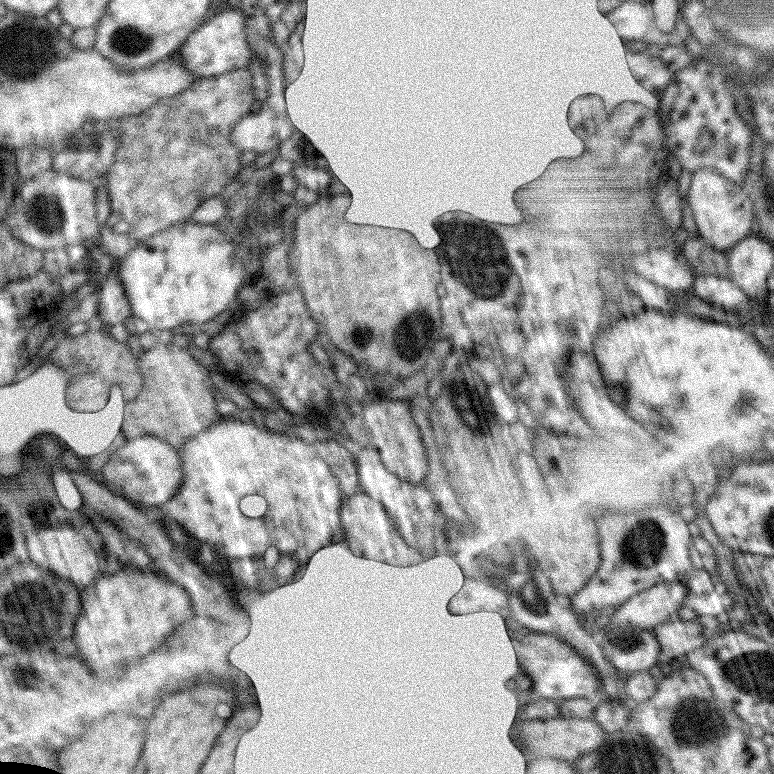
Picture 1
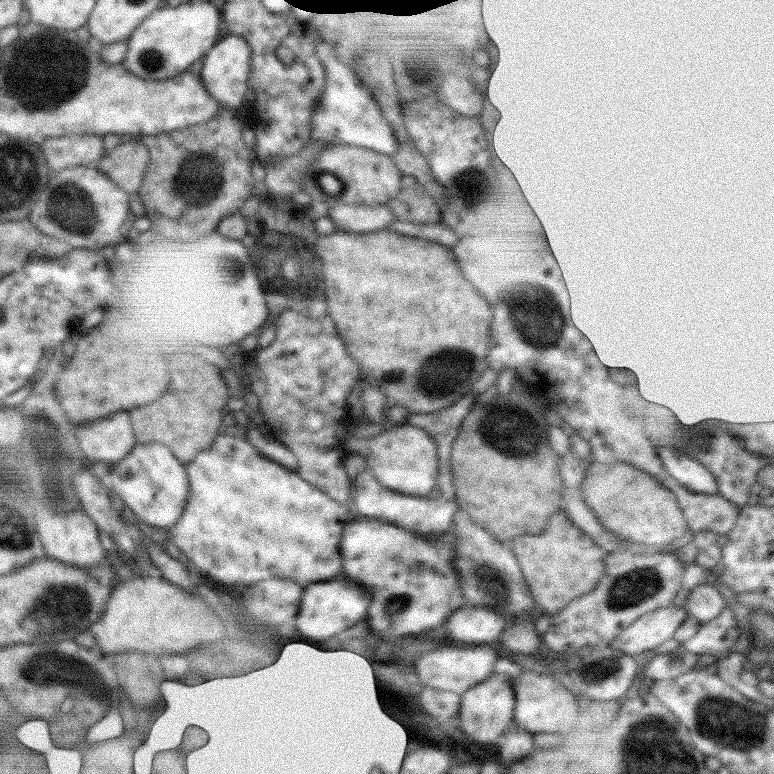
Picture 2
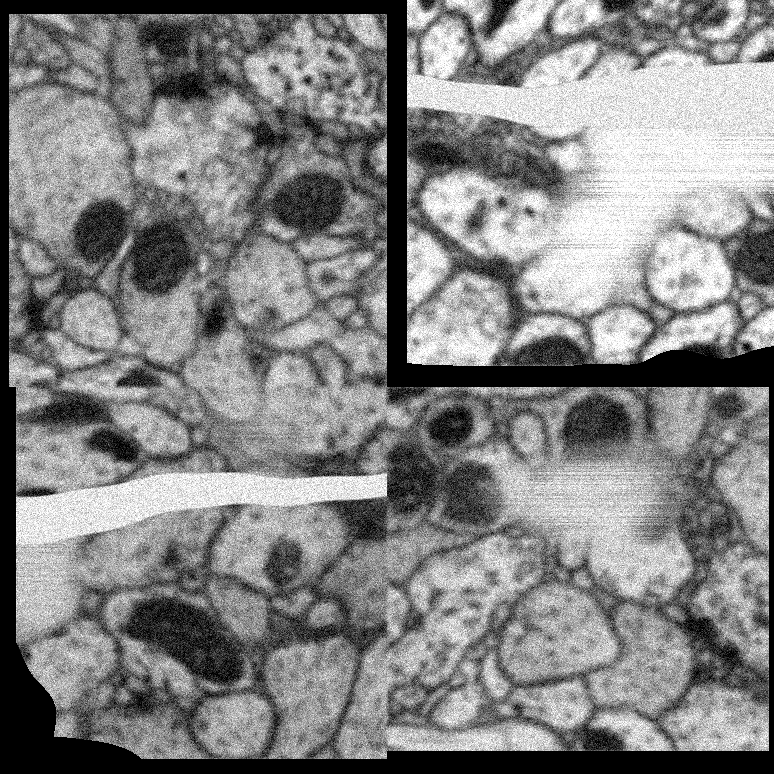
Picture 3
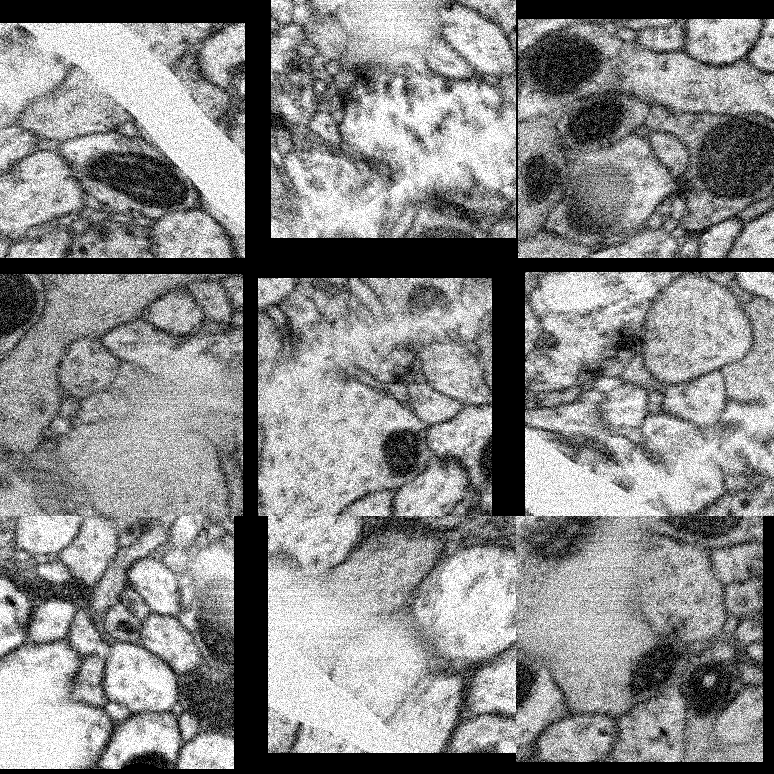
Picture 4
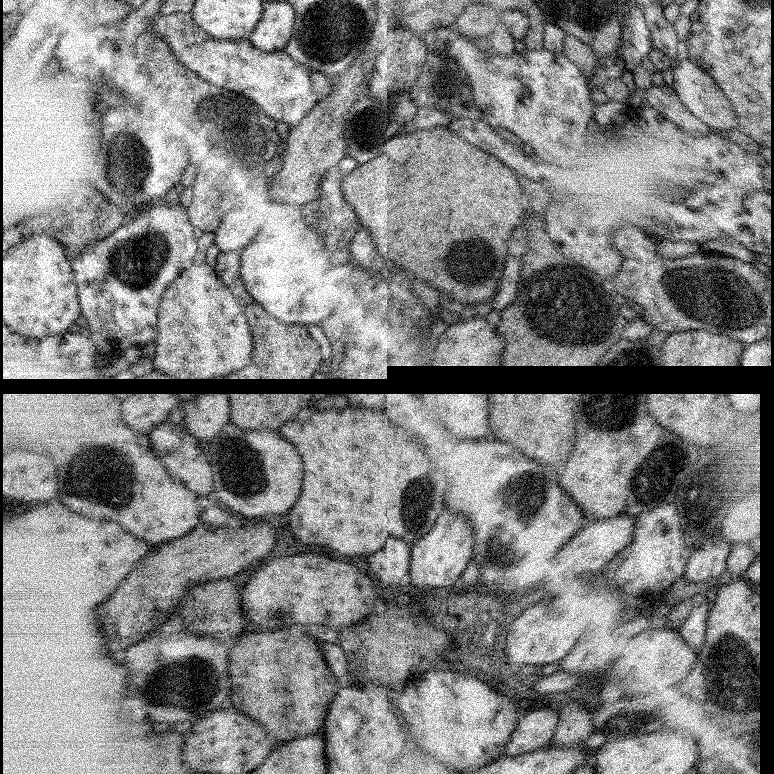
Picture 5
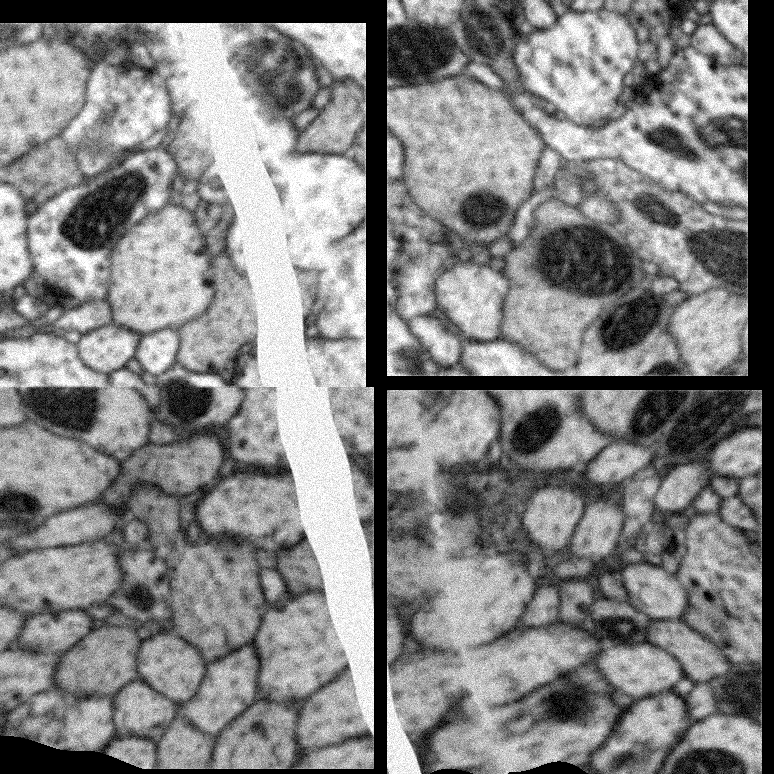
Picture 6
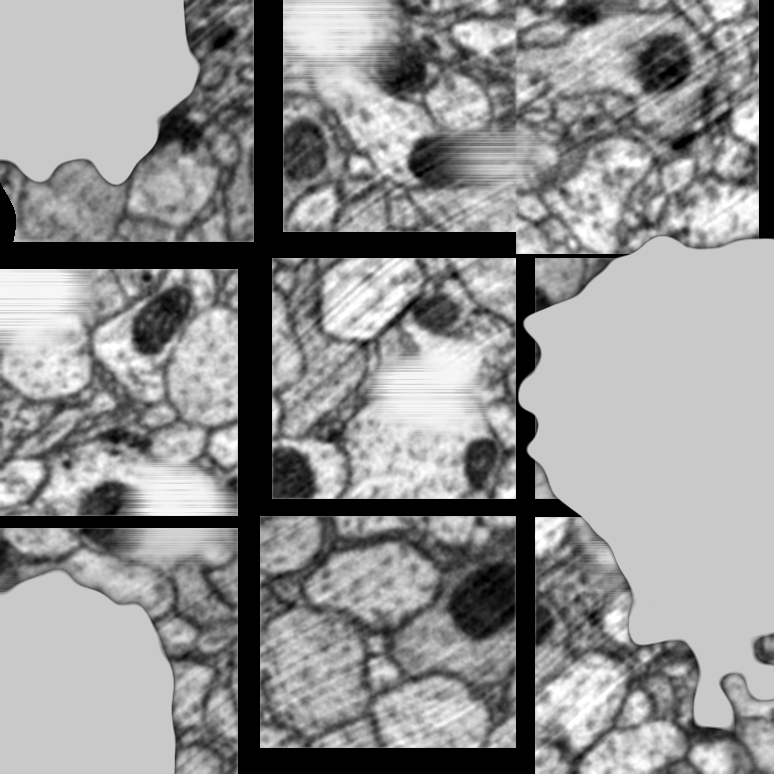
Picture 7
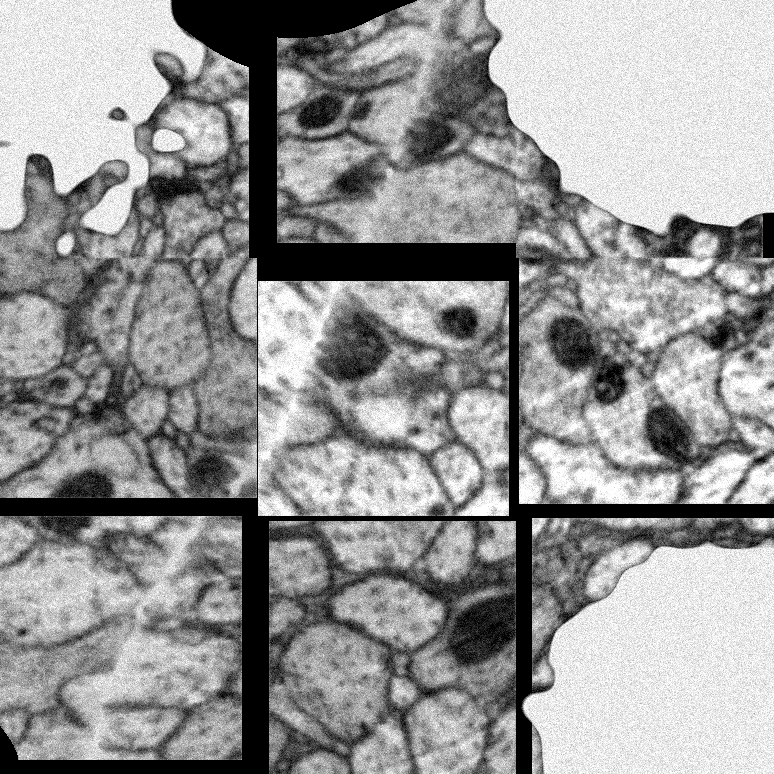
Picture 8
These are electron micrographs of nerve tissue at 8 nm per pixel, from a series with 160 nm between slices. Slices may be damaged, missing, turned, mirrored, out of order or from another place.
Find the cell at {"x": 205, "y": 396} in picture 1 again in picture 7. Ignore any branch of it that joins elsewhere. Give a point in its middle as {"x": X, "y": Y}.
{"x": 335, "y": 372}

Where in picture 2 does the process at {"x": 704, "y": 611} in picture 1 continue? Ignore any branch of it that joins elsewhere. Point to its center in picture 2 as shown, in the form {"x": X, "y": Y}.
{"x": 714, "y": 636}

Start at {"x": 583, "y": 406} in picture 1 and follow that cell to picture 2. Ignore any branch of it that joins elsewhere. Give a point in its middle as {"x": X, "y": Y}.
{"x": 687, "y": 472}

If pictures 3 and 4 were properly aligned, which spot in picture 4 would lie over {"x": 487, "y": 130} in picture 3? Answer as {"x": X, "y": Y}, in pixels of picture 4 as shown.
{"x": 490, "y": 523}

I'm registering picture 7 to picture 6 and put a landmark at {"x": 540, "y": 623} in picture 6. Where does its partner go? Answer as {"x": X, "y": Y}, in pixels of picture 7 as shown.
{"x": 617, "y": 734}

